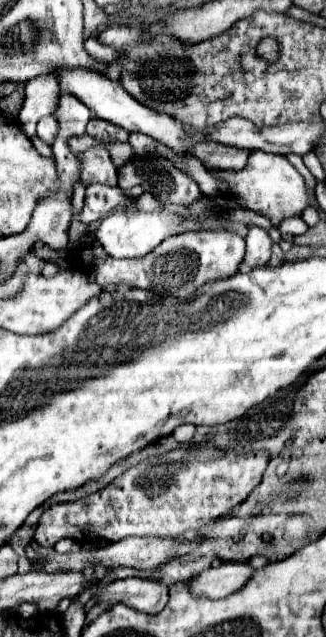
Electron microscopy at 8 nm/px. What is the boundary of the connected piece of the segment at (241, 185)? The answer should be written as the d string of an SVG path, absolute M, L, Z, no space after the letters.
M251 151L249 161L239 171L209 171L213 177L221 179L229 187L229 195L239 201L241 207L251 209L263 217L267 217L275 227L289 217L301 215L305 207L309 207L309 195L305 189L305 181L301 173L287 161L285 155L273 155L265 151Z

